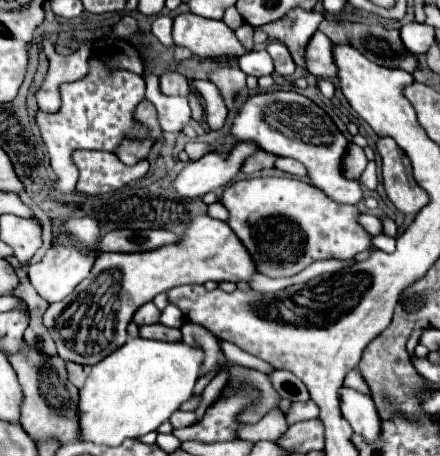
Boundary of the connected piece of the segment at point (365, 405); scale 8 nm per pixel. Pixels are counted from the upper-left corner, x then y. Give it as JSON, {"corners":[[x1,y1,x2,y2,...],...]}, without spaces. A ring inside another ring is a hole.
{"corners":[[343,386,339,390,339,398,341,398,343,418,351,424,353,432,361,434,367,440,377,440,379,414,375,412,375,404,373,404,371,396]]}

